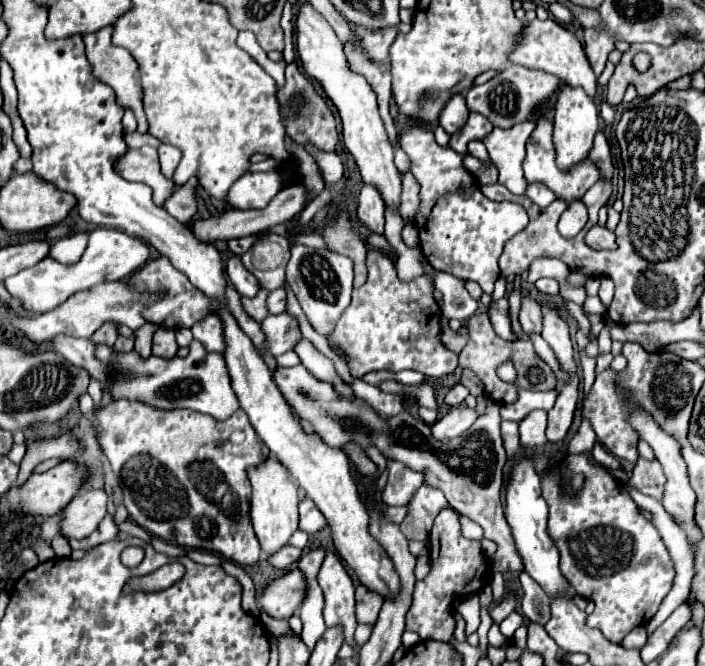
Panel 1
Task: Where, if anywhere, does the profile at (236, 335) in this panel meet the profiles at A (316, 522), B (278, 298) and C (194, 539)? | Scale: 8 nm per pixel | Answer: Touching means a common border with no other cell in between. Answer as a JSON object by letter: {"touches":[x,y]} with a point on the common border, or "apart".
{"A":{"touches":[317,508]},"B":"apart","C":{"touches":[255,431]}}

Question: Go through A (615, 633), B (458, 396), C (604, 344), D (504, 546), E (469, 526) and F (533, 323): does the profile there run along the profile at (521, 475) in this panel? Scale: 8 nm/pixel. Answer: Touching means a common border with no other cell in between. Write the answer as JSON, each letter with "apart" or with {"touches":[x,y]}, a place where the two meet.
{"A":{"touches":[551,538]},"B":"apart","C":"apart","D":{"touches":[510,529]},"E":"apart","F":"apart"}

